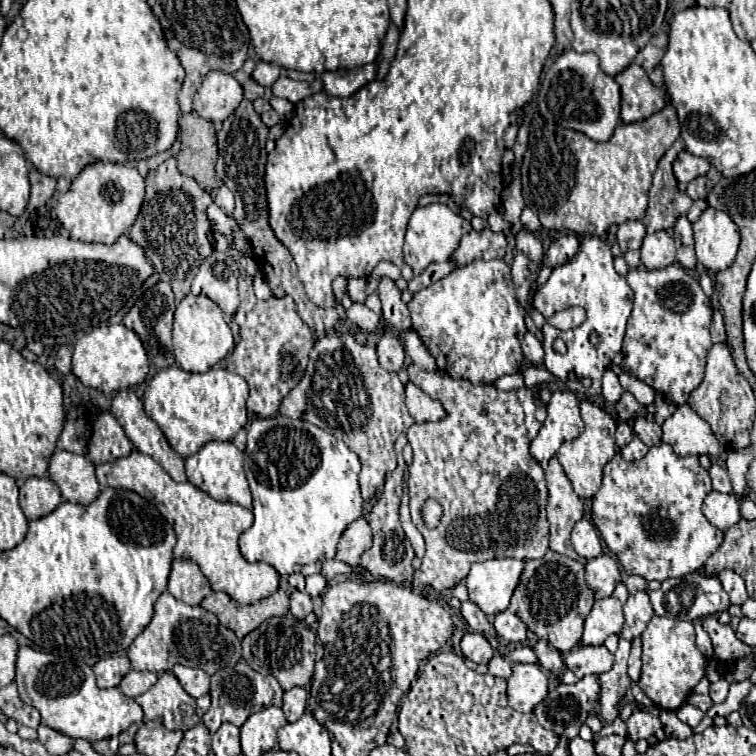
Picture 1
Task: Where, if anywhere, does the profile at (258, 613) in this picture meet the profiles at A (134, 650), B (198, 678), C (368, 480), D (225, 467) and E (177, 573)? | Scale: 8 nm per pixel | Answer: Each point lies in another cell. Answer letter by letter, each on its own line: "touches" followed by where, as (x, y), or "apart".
A: touches (220, 622)
B: apart
C: apart
D: apart
E: touches (204, 597)

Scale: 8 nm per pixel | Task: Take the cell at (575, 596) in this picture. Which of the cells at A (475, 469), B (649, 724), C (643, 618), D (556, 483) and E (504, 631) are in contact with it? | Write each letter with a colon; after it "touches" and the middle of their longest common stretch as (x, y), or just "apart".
A: touches (538, 558)
B: apart
C: apart
D: touches (563, 554)
E: touches (518, 618)

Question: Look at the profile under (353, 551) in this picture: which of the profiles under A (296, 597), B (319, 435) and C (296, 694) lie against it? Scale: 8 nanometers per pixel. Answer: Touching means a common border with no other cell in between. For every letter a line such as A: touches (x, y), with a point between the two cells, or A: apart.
A: apart
B: touches (343, 532)
C: apart

